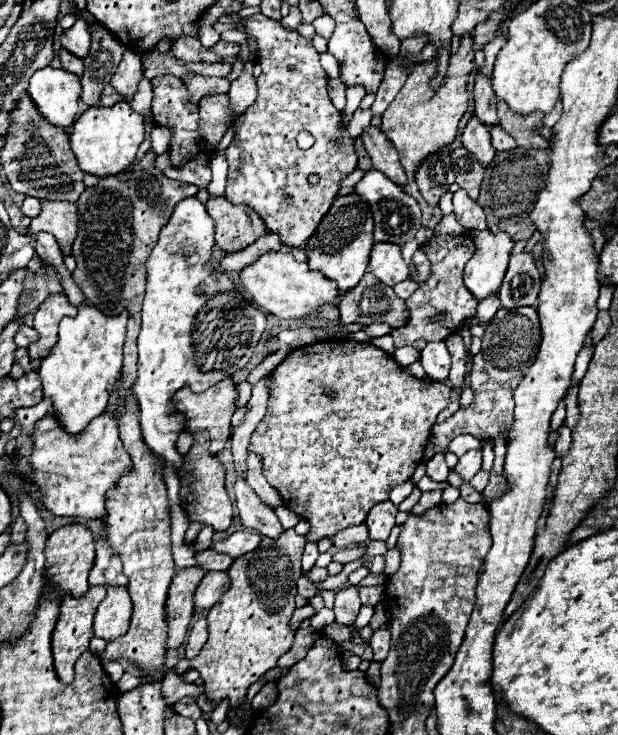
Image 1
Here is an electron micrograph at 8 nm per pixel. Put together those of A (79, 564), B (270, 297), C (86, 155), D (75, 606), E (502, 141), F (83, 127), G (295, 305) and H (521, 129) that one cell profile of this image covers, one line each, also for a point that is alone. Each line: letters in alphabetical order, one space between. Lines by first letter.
A
B G
C F
D
E
H

